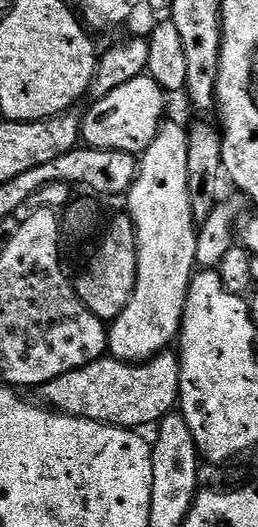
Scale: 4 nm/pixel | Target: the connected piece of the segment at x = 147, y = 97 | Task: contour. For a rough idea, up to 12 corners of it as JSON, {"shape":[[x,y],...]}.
{"shape":[[149,76],[96,98],[82,141],[136,156],[153,144],[168,95]]}

